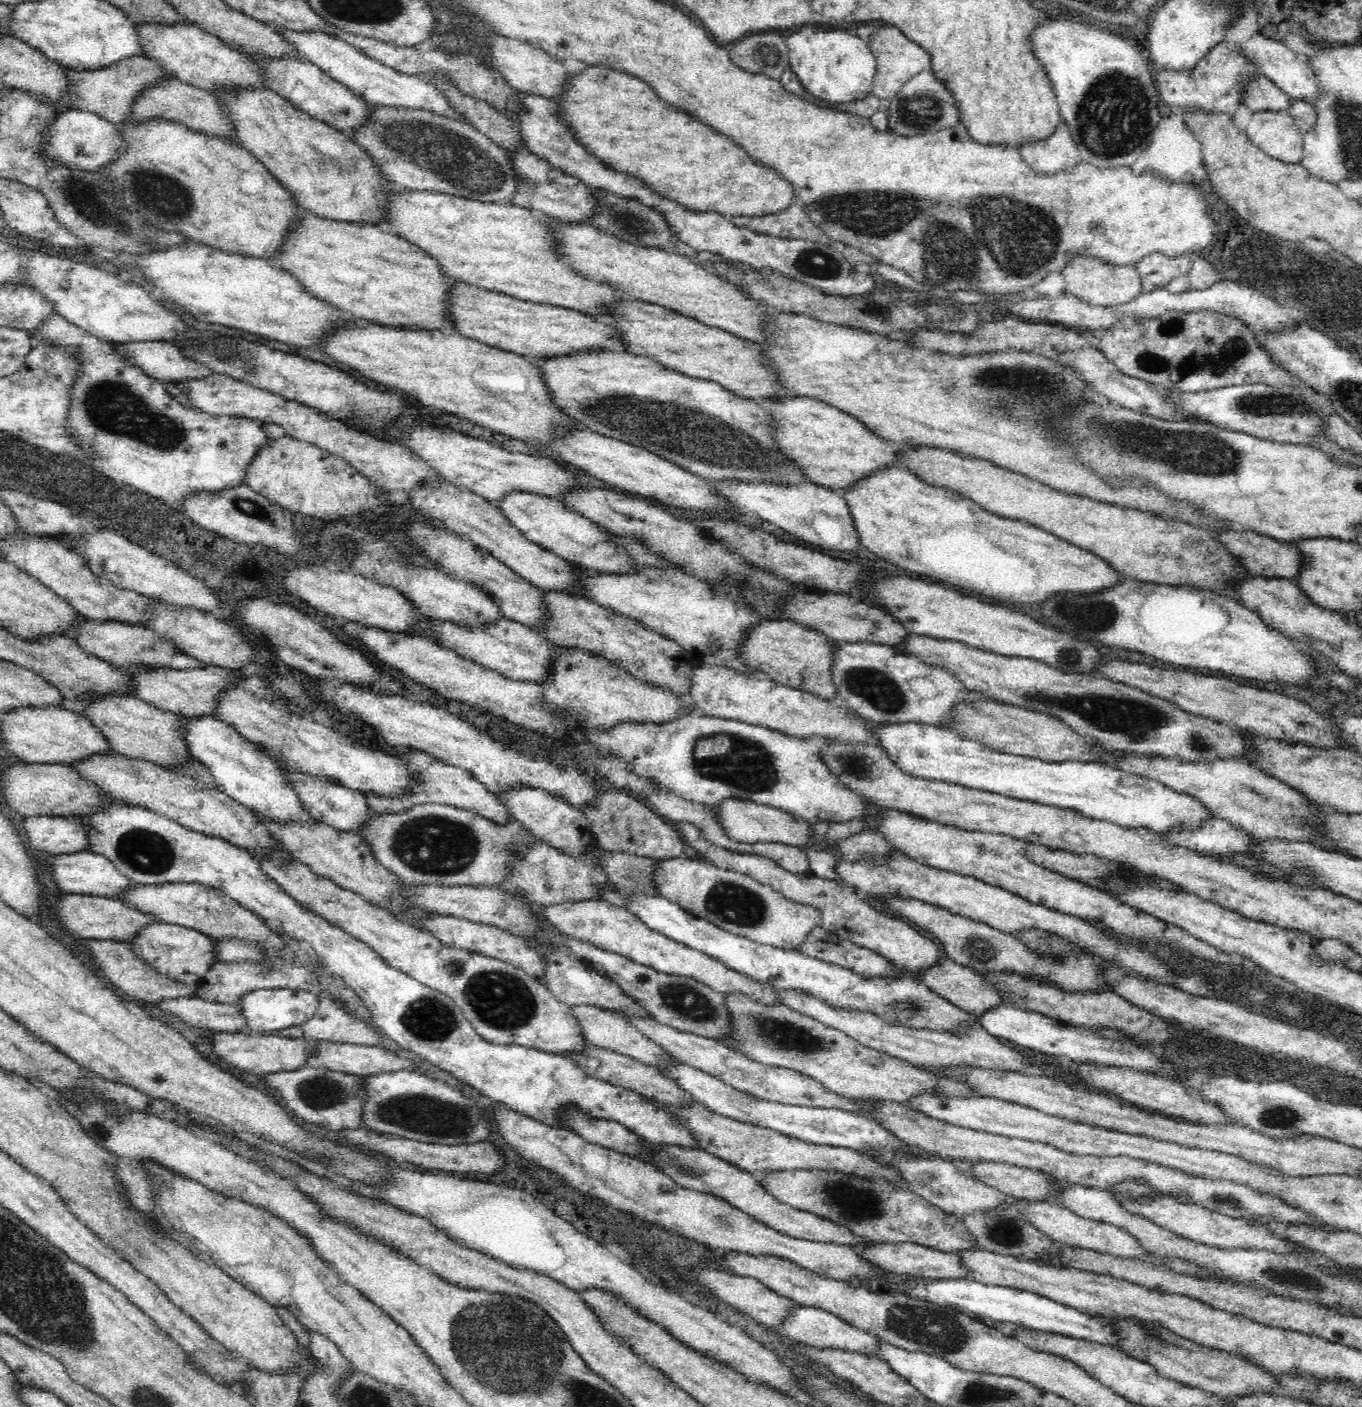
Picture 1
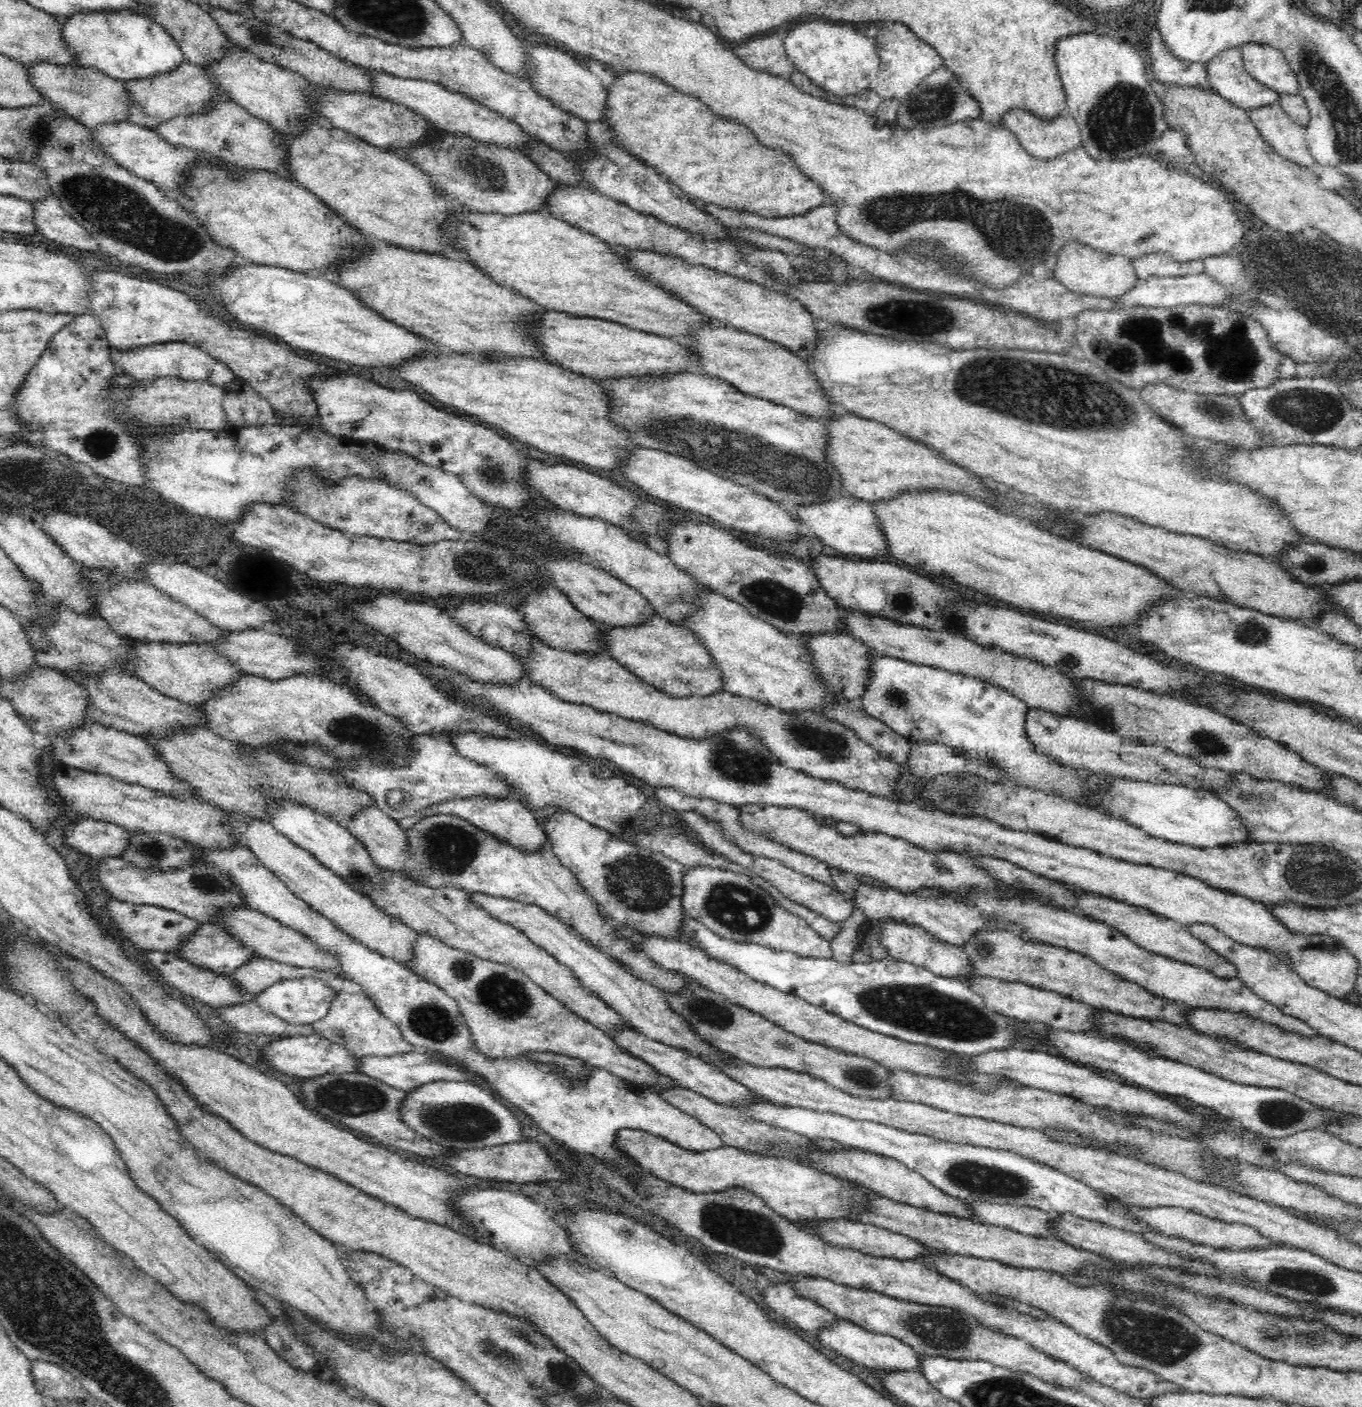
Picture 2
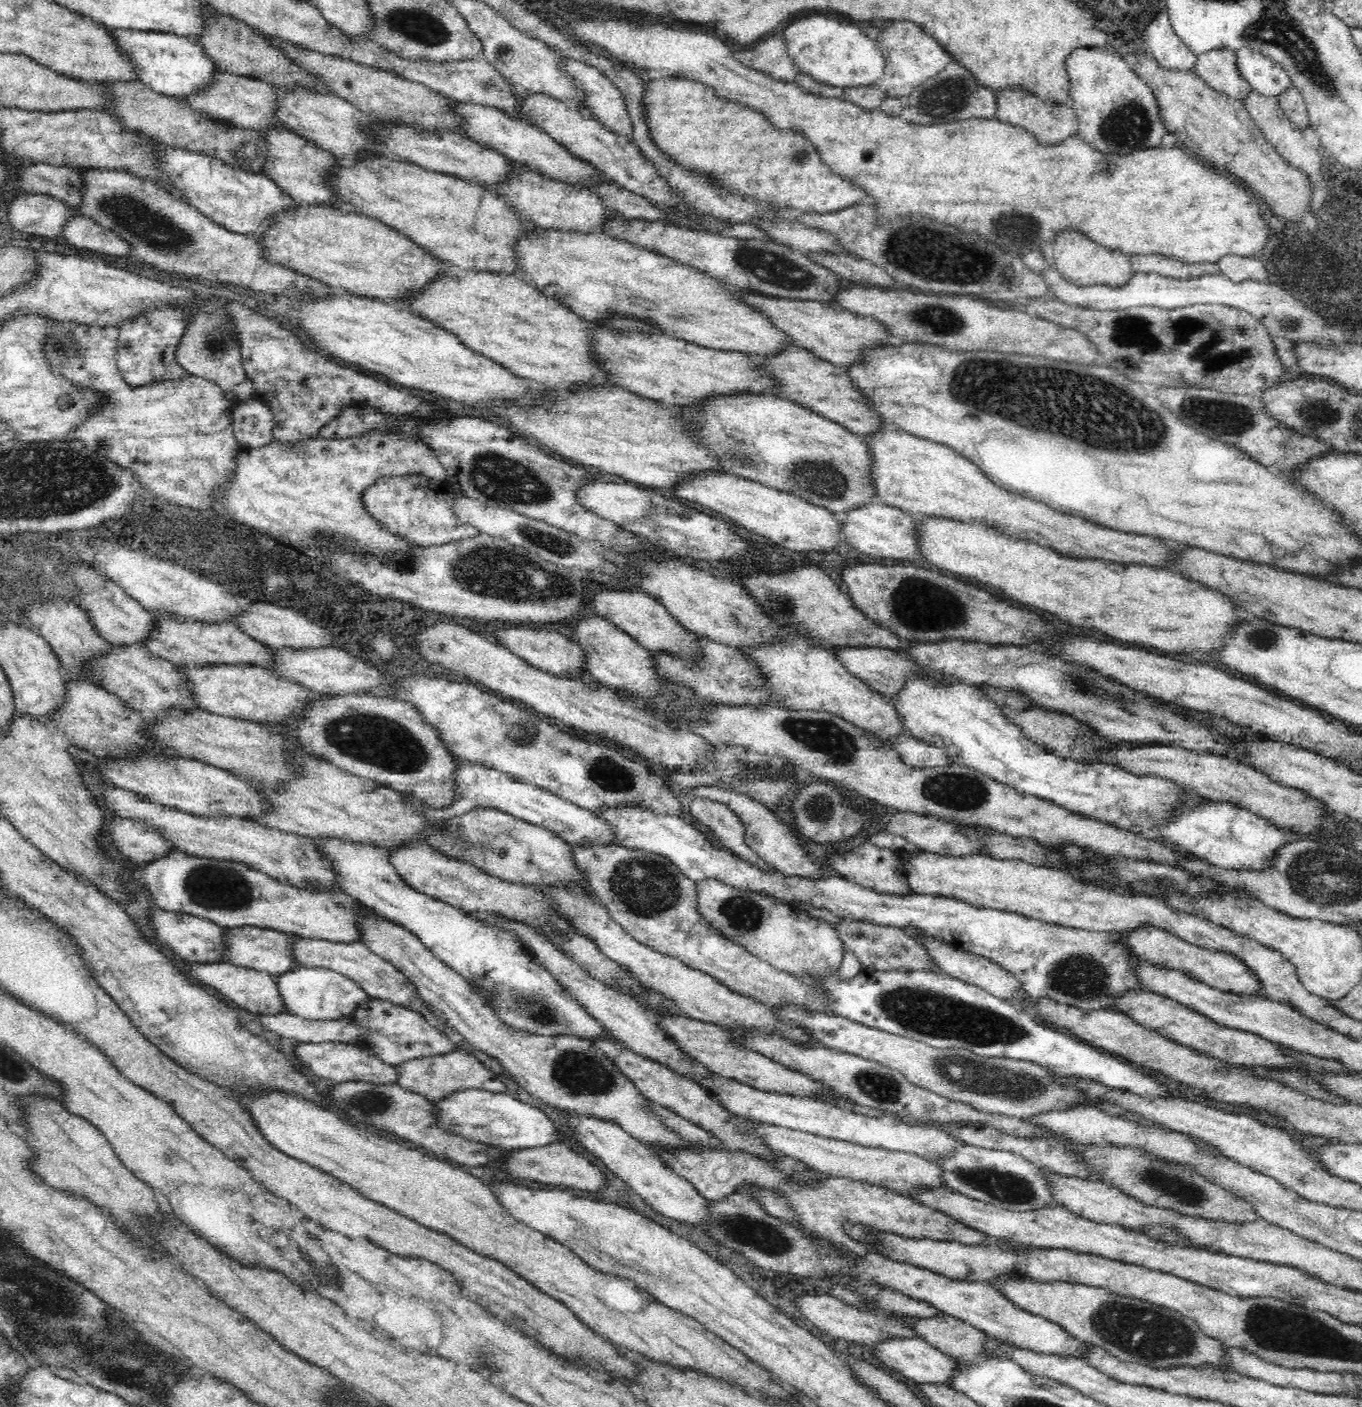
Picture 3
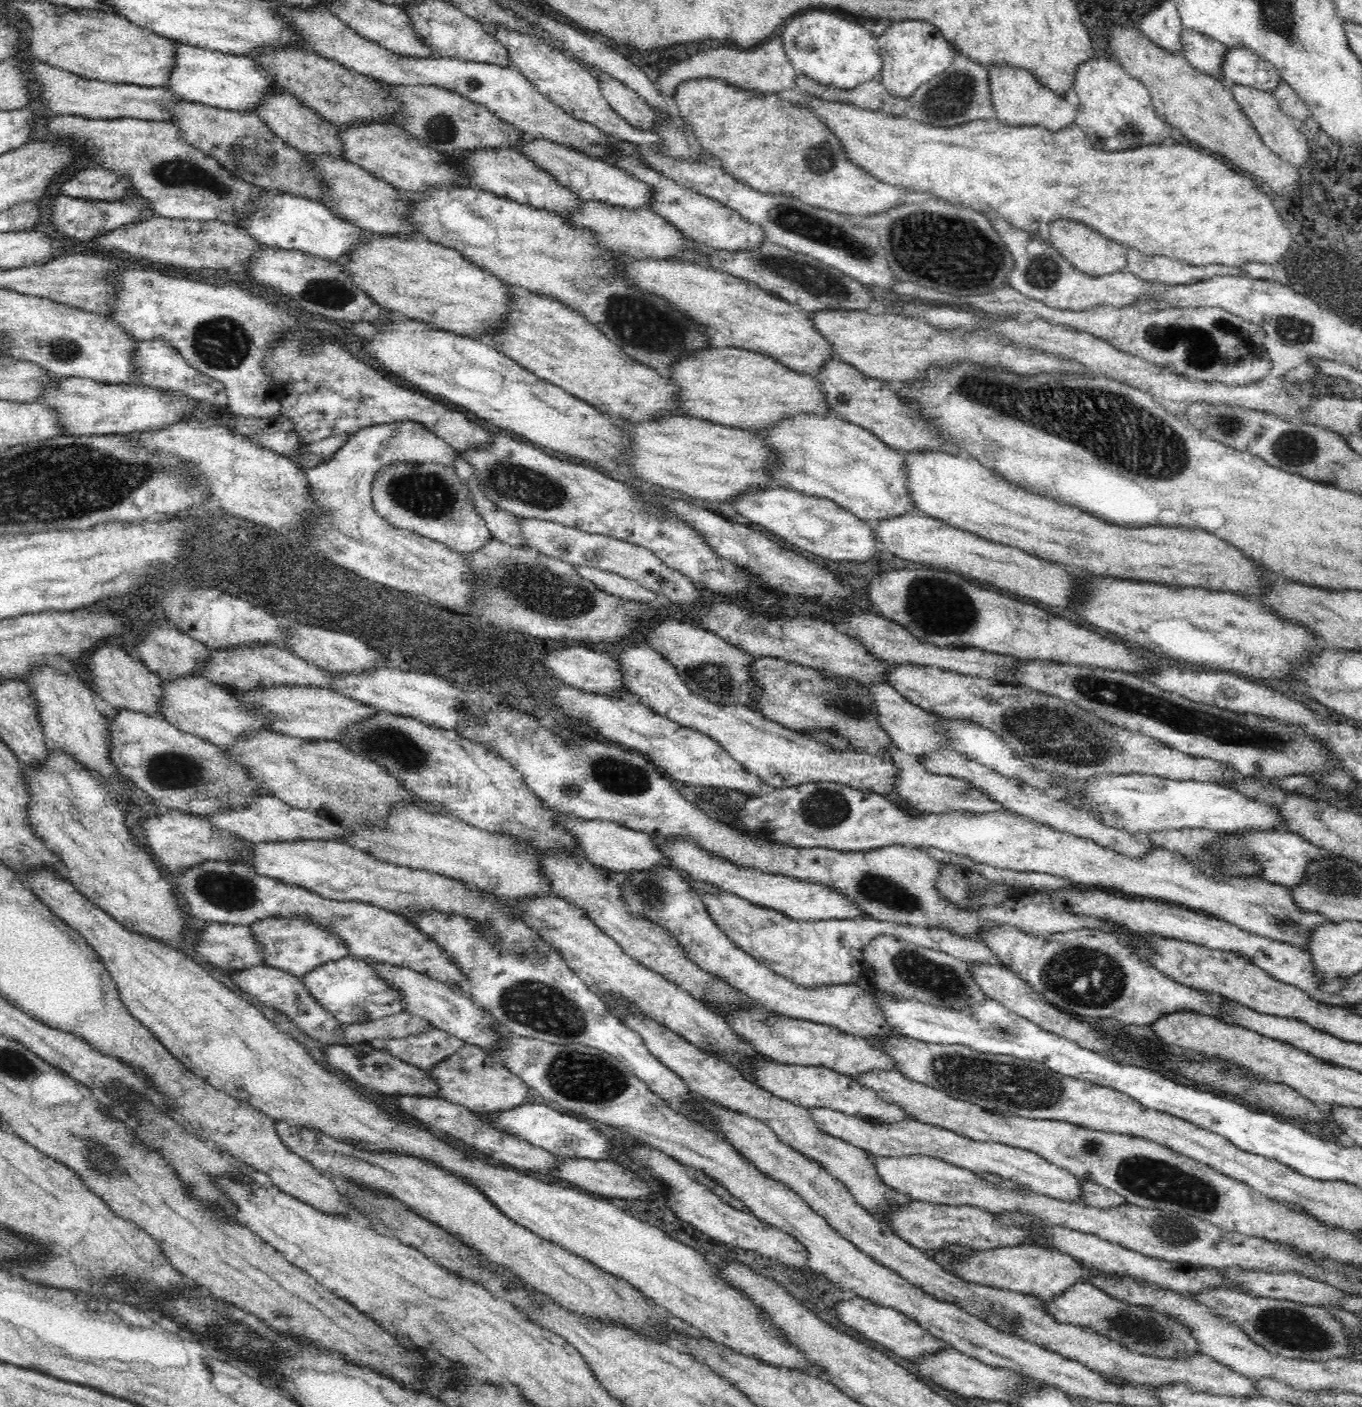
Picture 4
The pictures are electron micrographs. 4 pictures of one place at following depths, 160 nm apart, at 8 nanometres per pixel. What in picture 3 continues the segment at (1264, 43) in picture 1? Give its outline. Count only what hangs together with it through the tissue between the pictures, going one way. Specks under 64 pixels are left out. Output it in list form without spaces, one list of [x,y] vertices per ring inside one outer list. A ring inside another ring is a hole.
[[[1251,46],[1236,51],[1238,75],[1252,91],[1277,97],[1292,86],[1284,68],[1269,57],[1264,57]]]

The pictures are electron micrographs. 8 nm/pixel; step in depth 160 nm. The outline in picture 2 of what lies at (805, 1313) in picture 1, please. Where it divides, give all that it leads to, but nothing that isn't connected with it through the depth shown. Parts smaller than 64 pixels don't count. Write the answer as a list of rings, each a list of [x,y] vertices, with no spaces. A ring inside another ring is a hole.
[[[845,1319],[838,1320],[832,1328],[826,1328],[816,1333],[818,1340],[834,1350],[834,1352],[846,1358],[862,1364],[870,1370],[882,1370],[883,1372],[920,1372],[924,1370],[924,1354],[916,1351],[910,1344],[890,1336],[888,1333],[870,1332],[858,1324]]]

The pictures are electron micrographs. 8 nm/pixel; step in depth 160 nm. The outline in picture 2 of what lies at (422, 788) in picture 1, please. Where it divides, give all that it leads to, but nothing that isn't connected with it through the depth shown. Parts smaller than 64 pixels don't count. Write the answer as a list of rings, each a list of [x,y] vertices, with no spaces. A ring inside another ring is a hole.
[[[480,796],[480,798],[458,800],[458,802],[444,802],[444,804],[438,804],[438,806],[428,806],[426,810],[418,812],[416,816],[404,818],[404,821],[399,822],[399,825],[406,830],[412,829],[422,819],[431,818],[438,814],[449,814],[456,816],[458,819],[466,820],[474,827],[492,835],[499,842],[506,842],[509,846],[525,852],[525,854],[534,854],[534,852],[540,852],[540,850],[546,850],[546,848],[552,849],[552,843],[550,843],[548,833],[544,831],[545,828],[534,819],[534,815],[527,810],[522,802],[509,798],[508,800],[493,800],[493,798]]]

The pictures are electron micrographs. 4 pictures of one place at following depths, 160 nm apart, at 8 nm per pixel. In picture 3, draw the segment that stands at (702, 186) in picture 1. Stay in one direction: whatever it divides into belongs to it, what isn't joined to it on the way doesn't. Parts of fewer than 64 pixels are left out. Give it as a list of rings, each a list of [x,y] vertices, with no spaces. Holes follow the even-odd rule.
[[[682,78],[650,80],[646,113],[654,141],[678,163],[710,175],[725,190],[768,205],[830,213],[872,201],[865,186],[832,171],[805,132],[776,128],[760,109],[720,98],[712,86]]]

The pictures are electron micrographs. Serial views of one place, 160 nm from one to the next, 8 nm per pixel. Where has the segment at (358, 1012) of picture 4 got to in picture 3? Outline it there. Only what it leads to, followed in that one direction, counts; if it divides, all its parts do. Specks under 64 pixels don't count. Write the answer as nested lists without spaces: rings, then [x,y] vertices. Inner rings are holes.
[[[299,966],[286,974],[276,976],[280,993],[284,995],[287,1013],[312,1020],[341,1020],[350,1018],[362,1004],[372,997],[352,977],[326,967]]]

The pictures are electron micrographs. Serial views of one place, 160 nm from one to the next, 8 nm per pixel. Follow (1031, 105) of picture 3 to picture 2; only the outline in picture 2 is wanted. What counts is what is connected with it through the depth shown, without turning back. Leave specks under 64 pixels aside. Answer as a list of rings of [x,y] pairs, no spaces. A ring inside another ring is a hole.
[[[1022,107],[1008,109],[1005,113],[1006,116],[1002,118],[1002,125],[1013,134],[1016,134],[1018,139],[1020,139],[1020,143],[1022,143],[1022,147],[1036,157],[1053,159],[1074,147],[1082,146],[1078,122],[1067,112],[1052,118],[1052,120],[1051,118],[1048,118],[1048,120],[1044,118],[1043,120],[1043,118],[1030,111],[1030,109],[1023,109]]]

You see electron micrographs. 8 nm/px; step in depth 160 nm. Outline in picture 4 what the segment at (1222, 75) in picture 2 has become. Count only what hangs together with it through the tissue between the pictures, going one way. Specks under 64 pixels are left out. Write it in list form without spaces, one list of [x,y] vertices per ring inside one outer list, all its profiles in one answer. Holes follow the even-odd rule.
[[[1186,25],[1181,26],[1179,42],[1181,42],[1182,54],[1190,65],[1199,72],[1214,75],[1223,81],[1220,75],[1220,66],[1228,52],[1228,48],[1224,44],[1206,33],[1194,31]]]

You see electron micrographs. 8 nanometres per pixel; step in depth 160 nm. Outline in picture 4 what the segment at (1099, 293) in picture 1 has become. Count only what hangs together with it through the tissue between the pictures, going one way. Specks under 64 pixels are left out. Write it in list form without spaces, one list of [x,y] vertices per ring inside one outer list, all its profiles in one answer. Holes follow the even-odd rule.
[[[1058,218],[1058,220],[1050,222],[1049,232],[1051,245],[1080,271],[1094,276],[1125,271],[1127,246],[1102,236],[1102,233],[1090,228],[1090,225],[1078,220],[1072,220],[1072,218]]]

